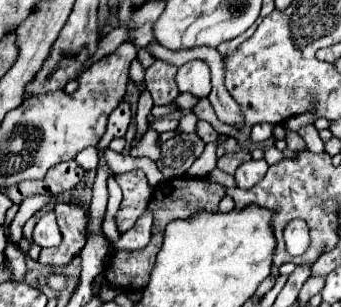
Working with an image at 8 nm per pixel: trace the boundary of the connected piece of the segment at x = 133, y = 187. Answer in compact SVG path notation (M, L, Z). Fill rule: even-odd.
M133 169L121 175L115 173L115 181L123 189L123 201L115 215L115 223L117 231L125 233L135 225L139 215L147 209L147 203L151 201L153 195L153 187L147 183L147 177L141 169Z

